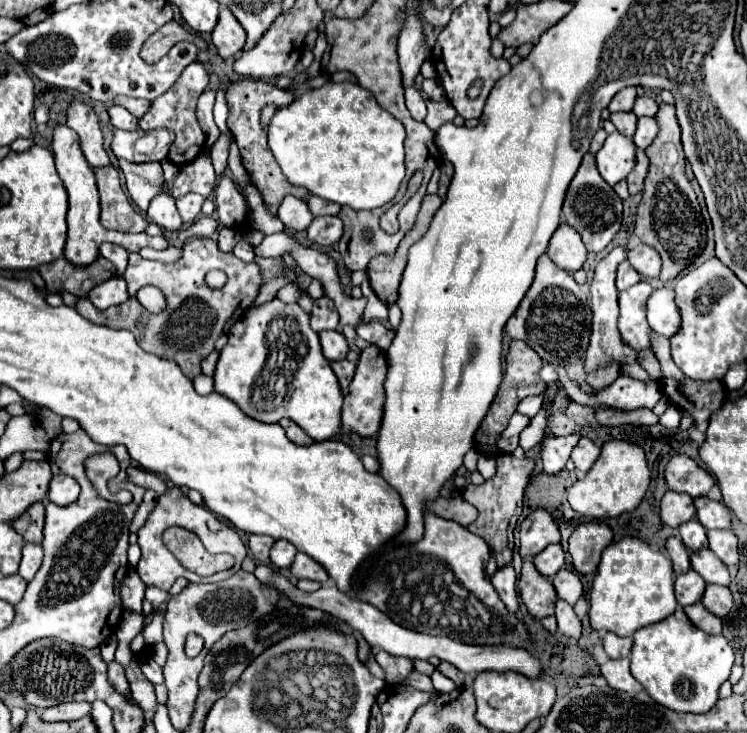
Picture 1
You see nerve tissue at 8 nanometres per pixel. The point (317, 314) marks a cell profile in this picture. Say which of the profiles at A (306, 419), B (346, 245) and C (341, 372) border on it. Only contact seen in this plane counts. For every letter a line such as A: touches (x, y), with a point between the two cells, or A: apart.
A: touches (311, 325)
B: apart
C: apart

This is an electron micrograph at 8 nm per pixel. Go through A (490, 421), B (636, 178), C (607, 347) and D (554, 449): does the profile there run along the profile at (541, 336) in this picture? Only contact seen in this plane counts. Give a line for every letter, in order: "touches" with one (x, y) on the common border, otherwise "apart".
A: touches (531, 348)
B: apart
C: touches (591, 322)
D: apart

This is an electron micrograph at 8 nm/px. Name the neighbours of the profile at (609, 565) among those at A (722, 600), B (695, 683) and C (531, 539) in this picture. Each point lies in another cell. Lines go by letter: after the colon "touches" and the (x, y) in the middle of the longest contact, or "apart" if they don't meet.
A: apart
B: touches (656, 622)
C: apart

